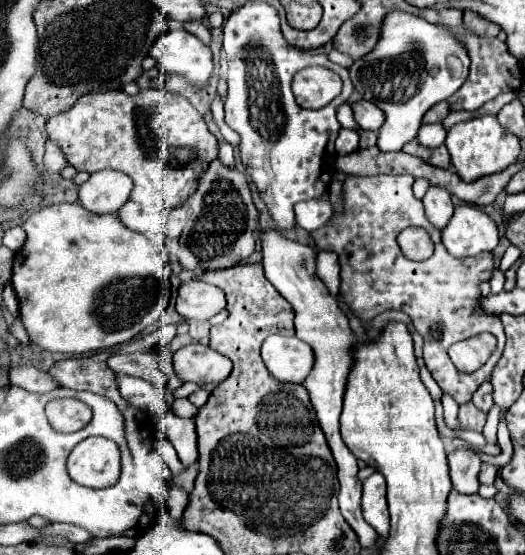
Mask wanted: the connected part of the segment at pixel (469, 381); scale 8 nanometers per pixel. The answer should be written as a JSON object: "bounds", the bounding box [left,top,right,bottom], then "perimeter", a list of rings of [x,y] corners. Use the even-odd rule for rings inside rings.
{"bounds":[310,175,506,405],"perimeter":[[[350,175],[350,177],[346,177],[346,181],[342,185],[342,203],[344,203],[342,213],[334,213],[332,219],[322,229],[310,233],[310,237],[314,239],[314,245],[318,249],[328,249],[338,255],[340,267],[342,267],[342,297],[344,297],[344,303],[352,309],[352,313],[356,317],[360,317],[362,321],[368,321],[388,309],[398,309],[412,317],[416,331],[424,339],[424,363],[426,363],[428,371],[432,373],[436,383],[442,387],[442,391],[452,395],[456,399],[456,403],[462,405],[462,403],[470,401],[472,393],[478,389],[478,385],[490,377],[494,365],[498,363],[498,359],[502,357],[502,351],[504,351],[506,337],[504,337],[500,319],[490,313],[486,315],[478,303],[480,283],[490,281],[492,271],[494,271],[494,253],[480,253],[476,257],[462,257],[462,259],[448,255],[442,245],[440,231],[428,221],[422,201],[414,197],[412,183],[414,183],[414,177],[408,177],[408,175],[374,175],[374,177],[352,177]],[[410,225],[424,227],[430,233],[434,247],[436,247],[434,255],[430,259],[418,263],[418,261],[410,261],[402,255],[402,251],[396,243],[396,237],[402,229],[406,229]],[[482,331],[490,331],[496,335],[498,345],[496,345],[494,353],[478,371],[458,373],[458,369],[454,367],[454,363],[448,357],[448,347],[456,341],[468,339]]]}

